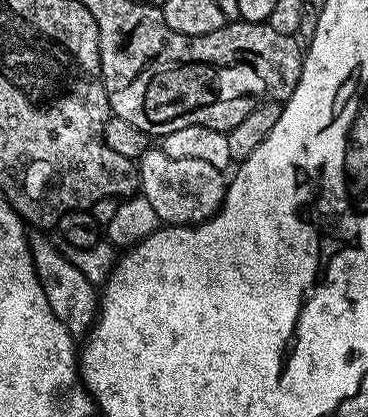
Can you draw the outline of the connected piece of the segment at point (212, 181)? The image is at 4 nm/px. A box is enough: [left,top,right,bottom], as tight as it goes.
[138,147,227,225]

